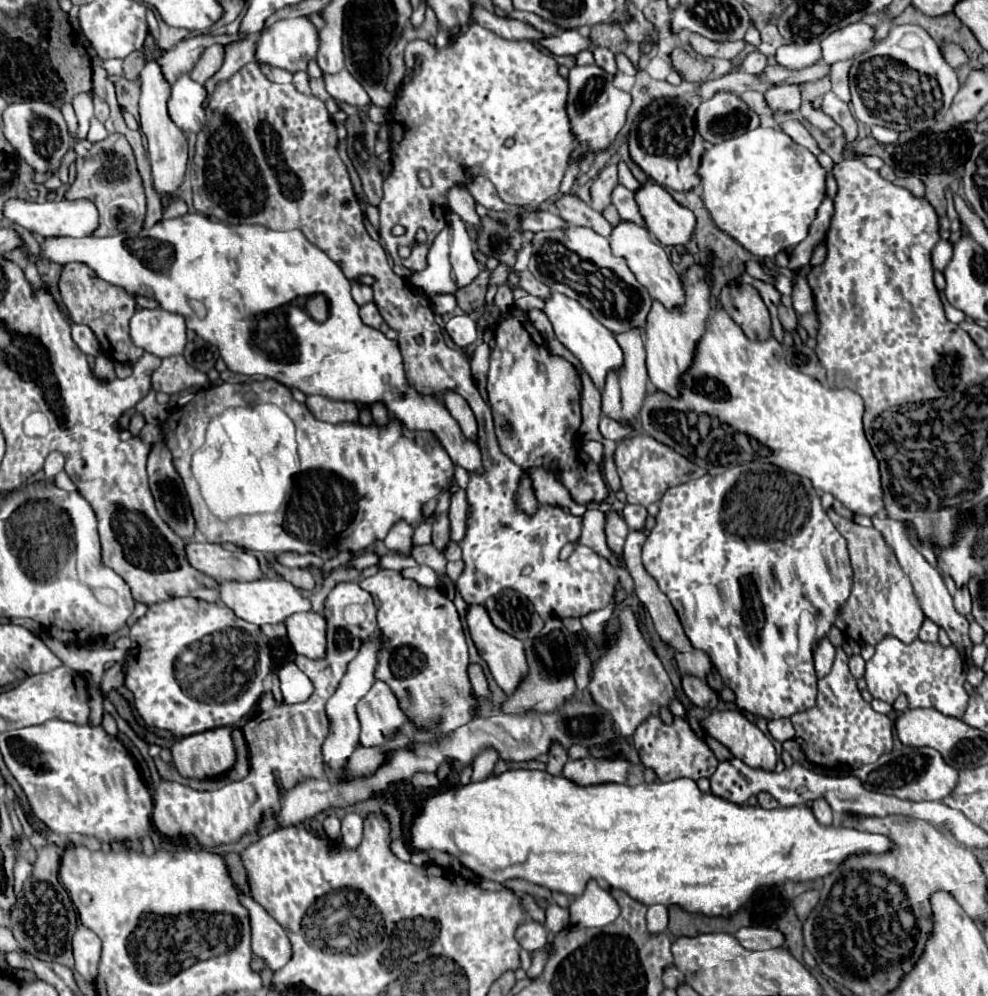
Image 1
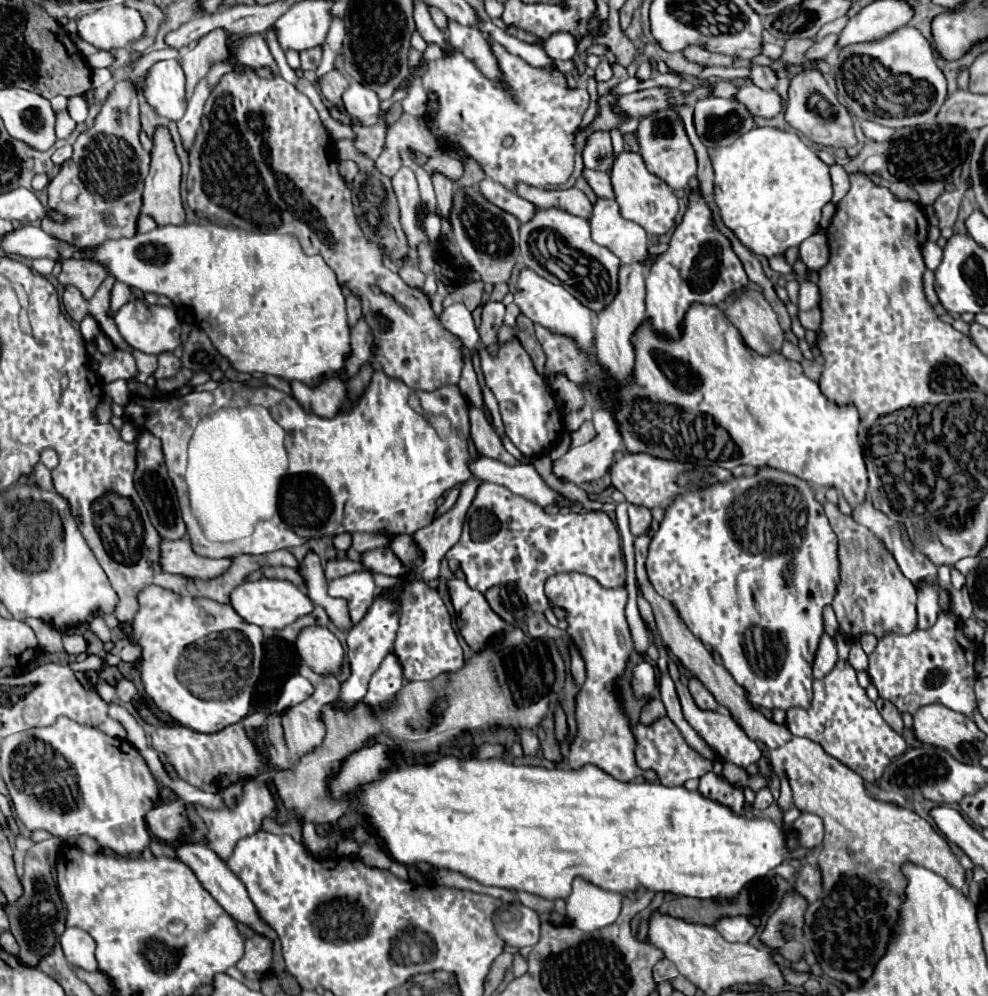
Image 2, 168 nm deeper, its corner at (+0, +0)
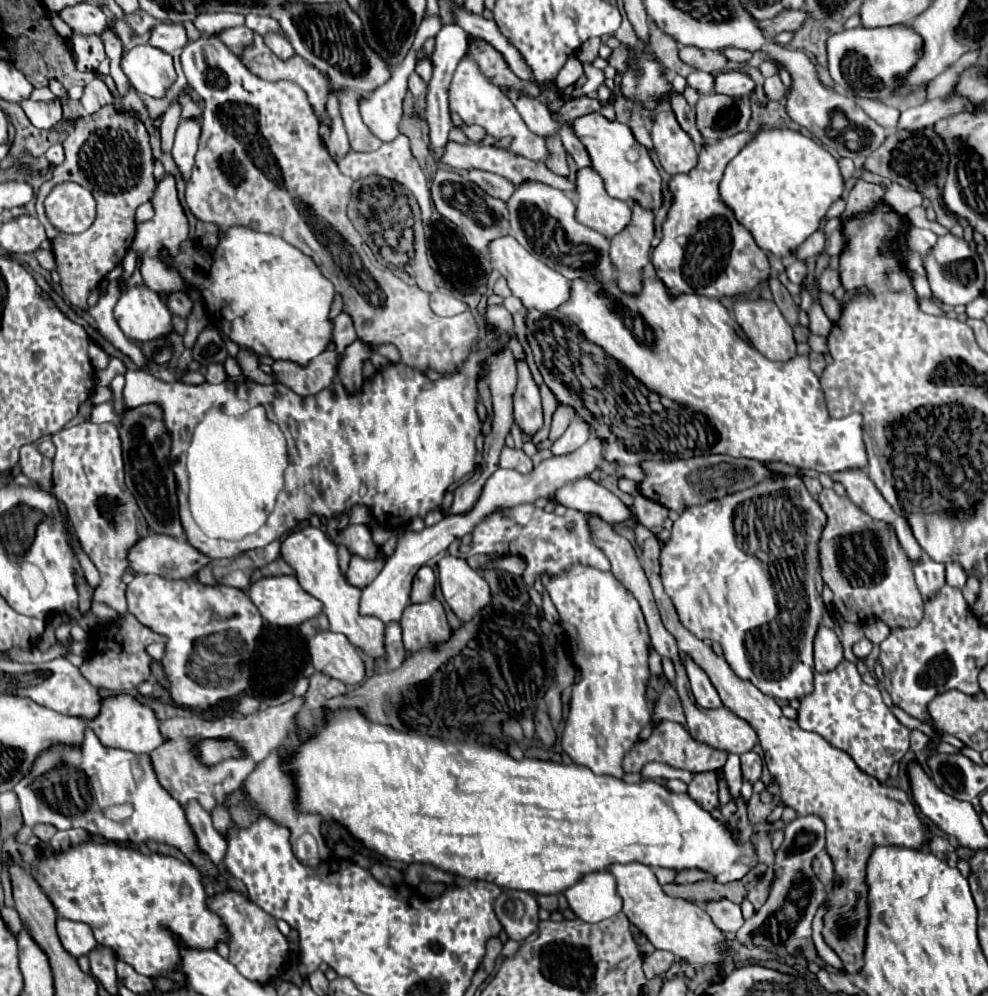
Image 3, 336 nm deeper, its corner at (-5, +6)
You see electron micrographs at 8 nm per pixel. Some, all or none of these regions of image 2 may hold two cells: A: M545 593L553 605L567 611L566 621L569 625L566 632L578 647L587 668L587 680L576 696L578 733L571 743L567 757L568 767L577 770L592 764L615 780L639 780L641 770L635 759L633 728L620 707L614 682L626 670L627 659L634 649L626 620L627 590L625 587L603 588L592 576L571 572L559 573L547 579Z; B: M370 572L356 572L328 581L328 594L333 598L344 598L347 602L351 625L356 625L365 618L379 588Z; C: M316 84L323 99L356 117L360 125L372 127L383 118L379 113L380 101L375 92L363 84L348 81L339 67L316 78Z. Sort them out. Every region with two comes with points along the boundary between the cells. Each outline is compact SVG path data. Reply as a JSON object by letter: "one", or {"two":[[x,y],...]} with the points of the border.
{"A":"one","B":"one","C":{"two":[[351,82],[341,94],[343,109]]}}

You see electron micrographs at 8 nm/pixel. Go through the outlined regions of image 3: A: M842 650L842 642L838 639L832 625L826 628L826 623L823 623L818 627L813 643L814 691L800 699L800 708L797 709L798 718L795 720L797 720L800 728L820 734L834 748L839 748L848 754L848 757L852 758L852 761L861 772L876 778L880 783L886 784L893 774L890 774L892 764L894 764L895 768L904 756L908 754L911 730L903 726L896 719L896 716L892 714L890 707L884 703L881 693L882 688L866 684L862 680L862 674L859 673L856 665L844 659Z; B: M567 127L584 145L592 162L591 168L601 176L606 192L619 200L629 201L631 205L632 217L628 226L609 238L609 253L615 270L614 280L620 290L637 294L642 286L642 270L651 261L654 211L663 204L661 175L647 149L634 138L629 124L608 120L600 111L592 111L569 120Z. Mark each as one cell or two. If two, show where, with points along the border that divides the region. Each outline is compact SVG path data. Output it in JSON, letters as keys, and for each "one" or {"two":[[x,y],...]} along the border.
{"A":{"two":[[843,659],[828,671],[815,672]]},"B":{"two":[[629,201],[633,198],[653,212]]}}

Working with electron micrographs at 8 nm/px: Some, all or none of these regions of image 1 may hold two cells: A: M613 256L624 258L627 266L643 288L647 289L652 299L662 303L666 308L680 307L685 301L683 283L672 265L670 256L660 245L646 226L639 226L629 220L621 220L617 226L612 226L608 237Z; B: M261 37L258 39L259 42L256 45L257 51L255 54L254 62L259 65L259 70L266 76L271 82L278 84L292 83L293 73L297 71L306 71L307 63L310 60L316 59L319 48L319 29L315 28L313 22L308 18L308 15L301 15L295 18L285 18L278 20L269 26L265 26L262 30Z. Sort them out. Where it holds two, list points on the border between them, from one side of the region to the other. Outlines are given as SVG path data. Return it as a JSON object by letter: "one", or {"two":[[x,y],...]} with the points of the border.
{"A":"one","B":{"two":[[258,64],[261,62],[266,63],[292,73]]}}

